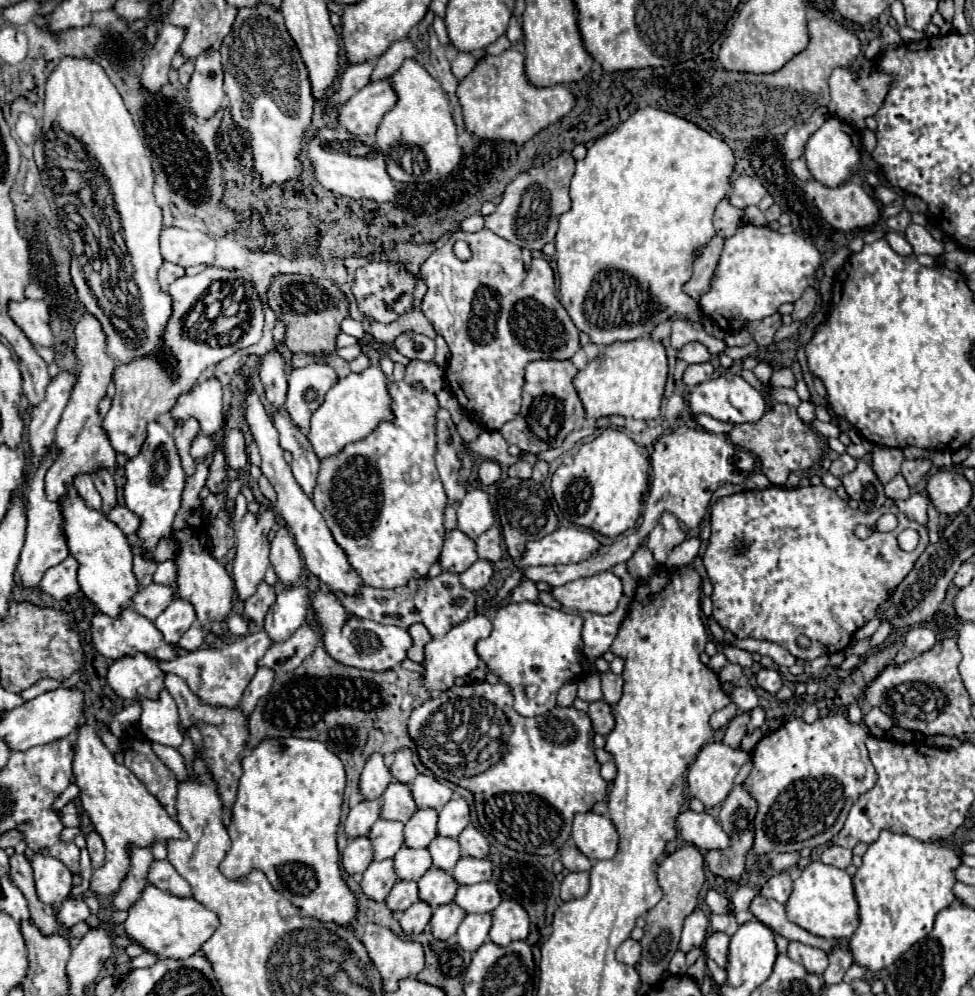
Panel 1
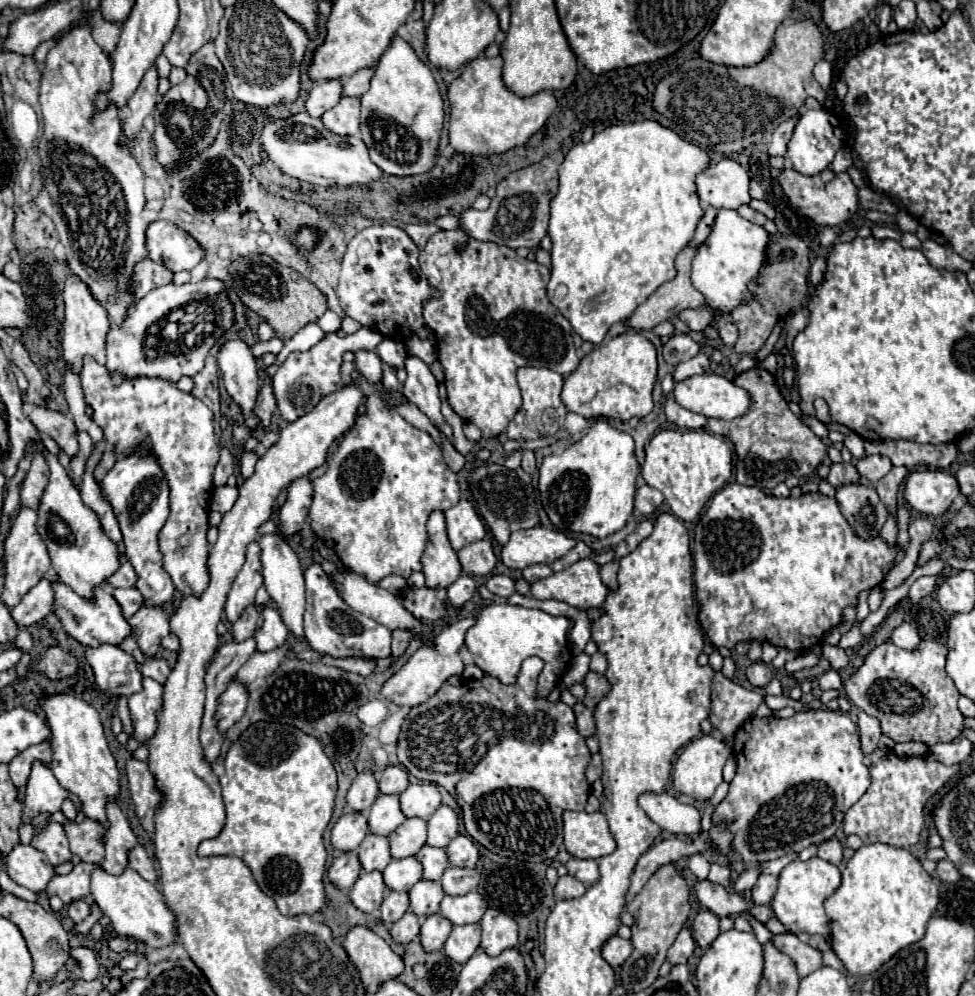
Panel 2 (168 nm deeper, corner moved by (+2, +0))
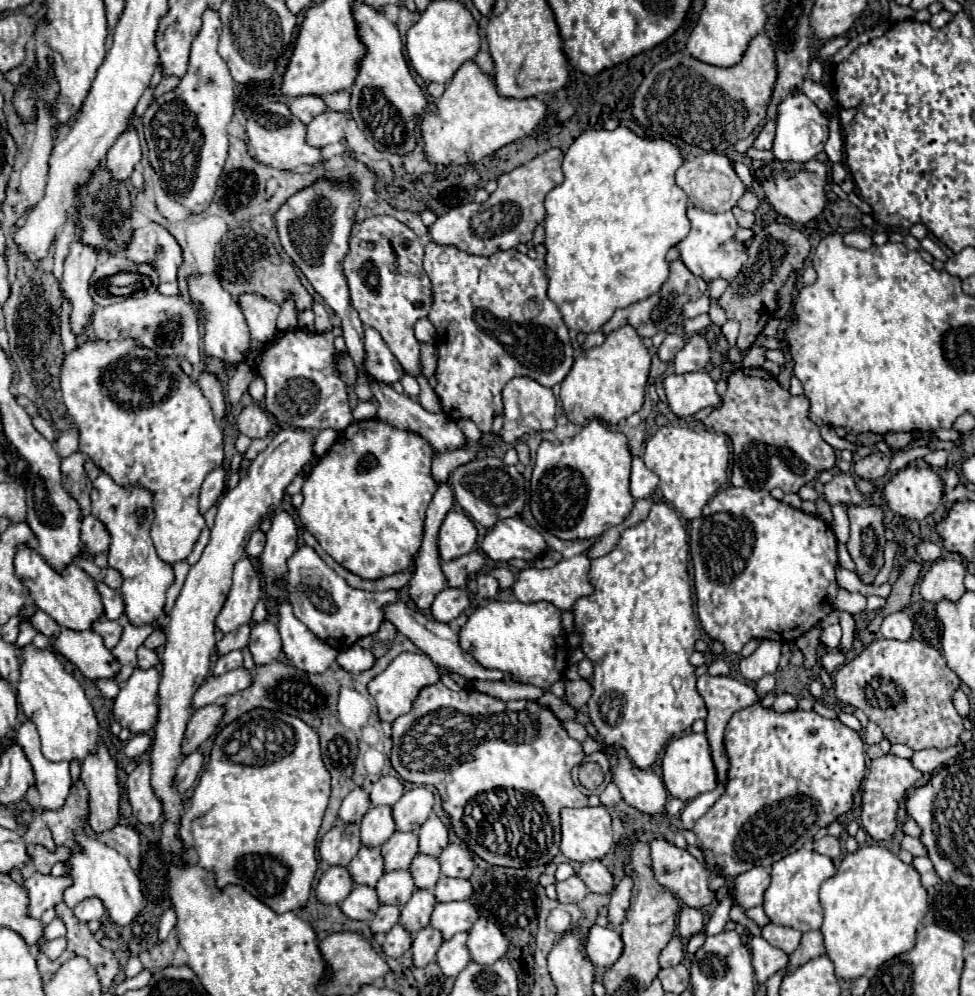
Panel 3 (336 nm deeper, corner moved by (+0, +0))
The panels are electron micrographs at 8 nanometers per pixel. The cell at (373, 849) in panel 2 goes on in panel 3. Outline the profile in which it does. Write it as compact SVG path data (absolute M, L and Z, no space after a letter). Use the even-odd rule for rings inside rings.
M362 846L360 852L352 858L352 862L346 868L352 874L354 884L364 884L374 888L380 876L384 874L384 860L378 848Z

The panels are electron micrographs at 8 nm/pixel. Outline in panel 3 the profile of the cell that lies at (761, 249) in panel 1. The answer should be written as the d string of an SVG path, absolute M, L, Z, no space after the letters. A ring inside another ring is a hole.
M688 206L688 220L692 224L690 234L680 240L674 248L680 252L680 260L686 264L686 268L696 274L702 276L704 280L714 280L714 278L724 278L724 280L732 280L734 276L738 276L742 264L746 262L746 246L742 242L732 240L738 224L732 212L720 212L720 214L712 214L712 212L704 212L696 206Z

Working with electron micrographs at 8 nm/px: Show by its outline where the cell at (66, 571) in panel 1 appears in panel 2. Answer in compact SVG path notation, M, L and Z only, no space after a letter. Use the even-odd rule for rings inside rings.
M42 578L18 606L12 608L12 618L18 626L32 626L40 622L54 608L54 588L52 580Z

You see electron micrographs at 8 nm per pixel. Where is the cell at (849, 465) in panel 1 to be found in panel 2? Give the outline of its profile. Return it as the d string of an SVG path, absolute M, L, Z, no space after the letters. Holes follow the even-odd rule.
M840 462L840 464L832 464L830 468L830 474L826 478L834 488L842 486L842 484L850 484L850 482L860 482L860 474L858 470L854 468L854 464L846 464L846 462Z

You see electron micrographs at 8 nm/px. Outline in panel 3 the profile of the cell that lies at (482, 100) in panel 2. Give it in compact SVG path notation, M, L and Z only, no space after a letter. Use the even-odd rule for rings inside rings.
M464 62L454 78L448 82L444 94L438 98L432 112L424 114L420 122L420 136L424 142L424 156L430 164L466 164L482 156L490 156L502 146L530 134L546 114L546 106L538 98L502 98L490 78L478 64Z

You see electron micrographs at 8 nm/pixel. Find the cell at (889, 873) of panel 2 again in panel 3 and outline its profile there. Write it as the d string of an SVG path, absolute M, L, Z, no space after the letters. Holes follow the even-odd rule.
M862 846L854 854L846 854L836 874L822 884L820 906L824 910L820 932L824 938L826 956L832 960L840 980L856 980L864 976L866 970L878 968L914 946L916 928L928 910L928 894L920 884L920 874L910 864L904 864L896 854L882 846Z

